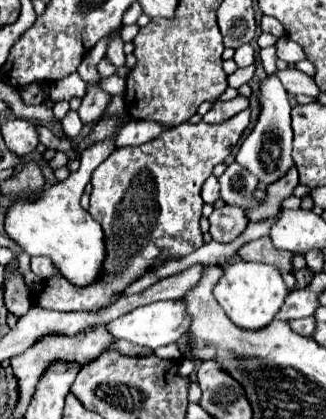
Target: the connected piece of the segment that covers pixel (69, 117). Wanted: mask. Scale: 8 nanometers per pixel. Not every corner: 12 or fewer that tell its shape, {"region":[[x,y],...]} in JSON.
{"region":[[69,111],[61,125],[73,139],[81,131],[81,119],[77,111]]}

